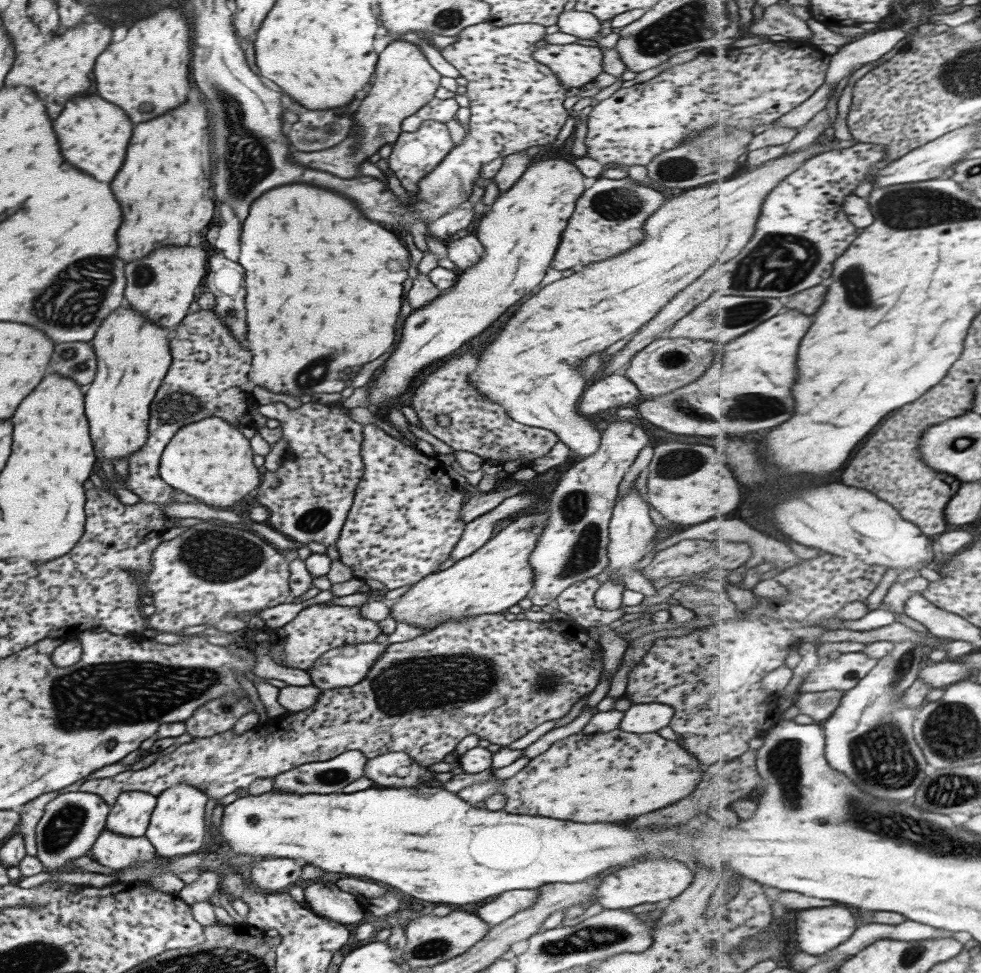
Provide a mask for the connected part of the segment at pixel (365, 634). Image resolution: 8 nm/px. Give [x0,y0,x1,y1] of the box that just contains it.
[267,603,381,671]

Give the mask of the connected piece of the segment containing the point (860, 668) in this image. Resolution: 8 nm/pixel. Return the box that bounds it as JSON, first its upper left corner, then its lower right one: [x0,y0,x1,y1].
[799,652,877,693]

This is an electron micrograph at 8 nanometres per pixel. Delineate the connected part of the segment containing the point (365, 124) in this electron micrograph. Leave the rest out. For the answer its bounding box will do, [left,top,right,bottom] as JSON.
[291,40,440,178]

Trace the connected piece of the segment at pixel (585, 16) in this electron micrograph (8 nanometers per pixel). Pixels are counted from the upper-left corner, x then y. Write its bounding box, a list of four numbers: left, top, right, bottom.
[556,10,601,40]

